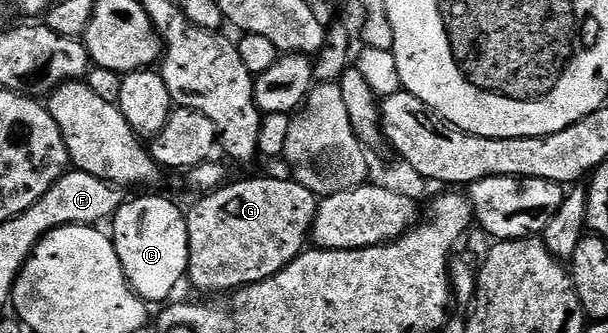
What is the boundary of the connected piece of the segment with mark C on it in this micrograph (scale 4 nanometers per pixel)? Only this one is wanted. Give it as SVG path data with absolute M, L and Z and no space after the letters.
M137 197L117 208L112 225L113 246L129 286L146 303L168 302L189 271L189 240L183 209L165 197Z

